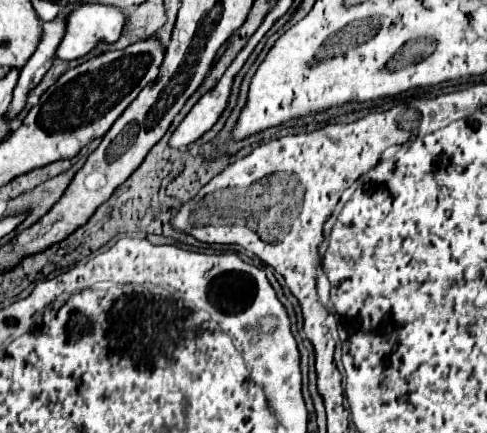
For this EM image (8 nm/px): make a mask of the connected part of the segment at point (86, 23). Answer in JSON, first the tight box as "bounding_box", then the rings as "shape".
{"bounding_box":[56,3,124,61],"shape":[[[84,3],[74,7],[64,19],[64,37],[56,49],[56,57],[72,61],[90,53],[98,41],[114,43],[124,27],[124,13],[108,5]]]}

